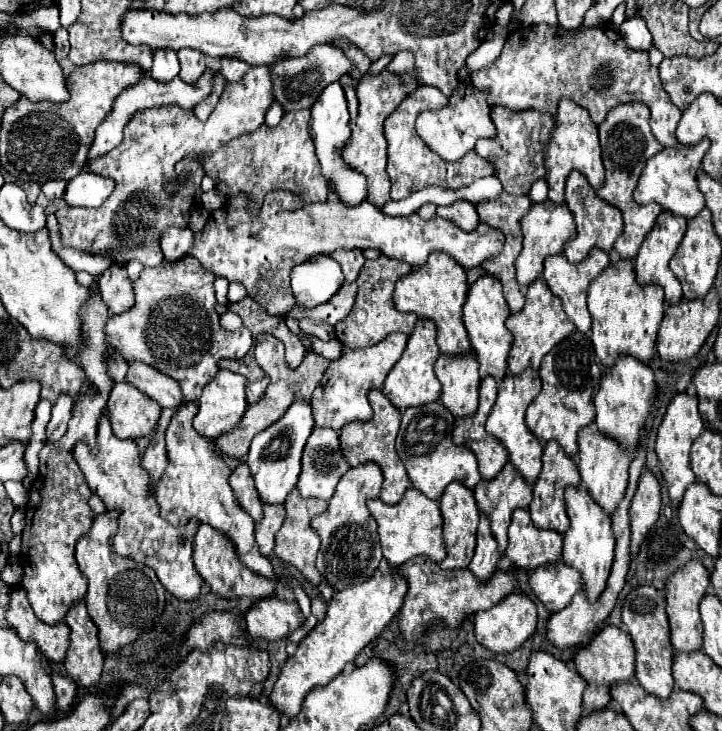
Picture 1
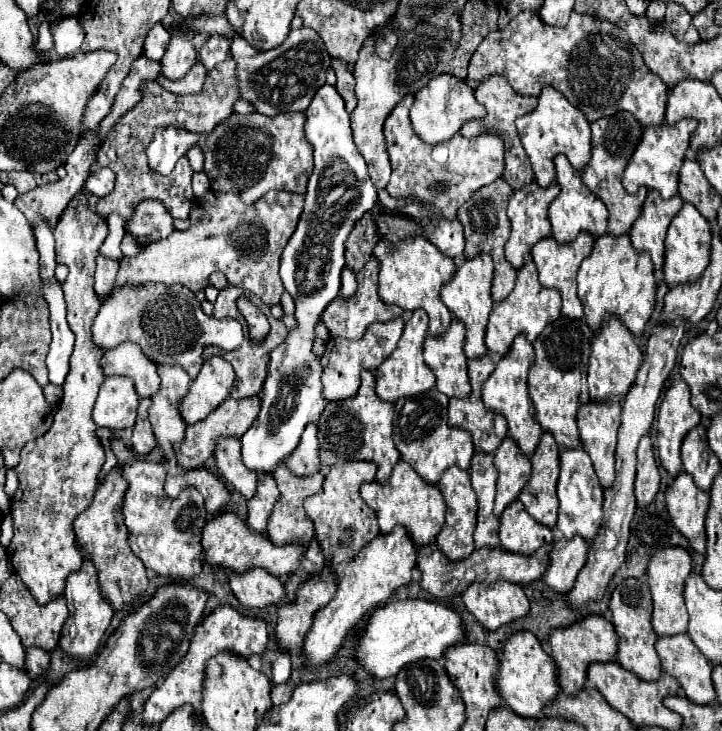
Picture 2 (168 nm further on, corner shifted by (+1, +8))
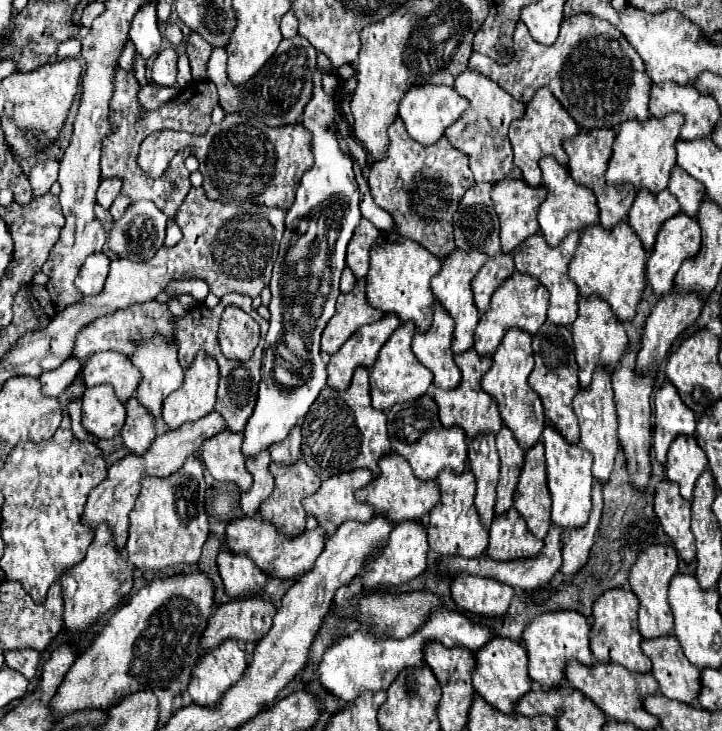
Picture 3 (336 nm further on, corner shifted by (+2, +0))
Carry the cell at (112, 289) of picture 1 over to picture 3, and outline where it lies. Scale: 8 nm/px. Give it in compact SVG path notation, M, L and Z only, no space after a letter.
M104 253L90 255L78 277L76 277L76 287L80 289L82 295L98 295L104 287L104 279L108 277L108 267L110 267L110 257Z

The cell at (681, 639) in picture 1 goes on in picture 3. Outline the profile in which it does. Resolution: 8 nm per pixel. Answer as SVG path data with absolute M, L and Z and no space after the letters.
M650 545L638 557L638 561L630 569L630 585L636 597L640 599L638 609L638 629L644 639L656 639L672 633L672 609L668 607L668 583L672 575L678 573L678 555L674 547L668 545Z

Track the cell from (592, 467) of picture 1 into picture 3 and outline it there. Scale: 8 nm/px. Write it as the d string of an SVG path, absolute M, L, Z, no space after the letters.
M602 367L596 369L592 385L584 391L580 391L574 397L574 413L578 417L580 423L580 445L584 449L588 449L594 455L594 467L592 467L592 475L600 485L606 485L614 467L614 457L620 451L618 445L618 415L616 415L616 401L614 401L614 391L612 391L612 383L610 383L610 373L604 371Z

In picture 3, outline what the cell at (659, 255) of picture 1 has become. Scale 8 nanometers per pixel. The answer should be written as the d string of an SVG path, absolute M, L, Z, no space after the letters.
M642 189L638 191L636 201L630 209L628 223L634 229L634 233L640 237L644 249L650 253L662 223L678 213L680 213L680 203L668 189L660 193L650 193Z

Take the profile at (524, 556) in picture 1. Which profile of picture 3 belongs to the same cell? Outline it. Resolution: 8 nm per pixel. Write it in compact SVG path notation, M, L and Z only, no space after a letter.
M510 507L504 515L494 517L494 523L490 527L488 557L496 561L526 559L538 555L542 547L544 541L530 533L526 521L514 507Z

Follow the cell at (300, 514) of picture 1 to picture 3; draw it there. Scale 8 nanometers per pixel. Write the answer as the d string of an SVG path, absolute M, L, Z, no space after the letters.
M300 461L292 467L282 465L282 463L270 463L270 473L274 475L276 485L274 485L272 495L260 505L260 515L264 521L270 521L272 525L276 525L276 529L280 533L284 533L284 537L294 539L294 537L302 535L304 525L306 525L306 513L302 509L302 499L306 499L306 495L316 493L316 489L320 489L320 485L322 485L322 479L304 461Z

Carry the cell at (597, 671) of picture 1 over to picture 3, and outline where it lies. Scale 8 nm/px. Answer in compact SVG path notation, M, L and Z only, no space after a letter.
M558 611L558 613L546 613L538 615L526 629L524 629L524 647L528 651L528 673L534 683L538 683L540 689L552 689L560 687L566 679L566 665L568 661L580 661L584 665L592 665L592 649L588 643L590 635L590 623L584 615L576 611Z

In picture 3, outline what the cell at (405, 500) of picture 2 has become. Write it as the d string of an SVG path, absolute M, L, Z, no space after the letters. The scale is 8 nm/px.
M390 453L380 459L380 477L372 479L366 487L356 491L356 499L374 507L376 515L388 519L392 525L400 525L404 521L422 521L436 503L440 503L440 491L434 481L420 481L412 473L412 467L402 455Z

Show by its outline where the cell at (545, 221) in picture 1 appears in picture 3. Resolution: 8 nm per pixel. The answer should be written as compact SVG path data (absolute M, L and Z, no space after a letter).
M498 181L492 189L492 201L496 207L496 213L500 217L500 241L502 241L502 251L512 253L524 239L532 237L538 233L538 207L540 203L548 197L548 189L544 185L538 187L528 187L524 181Z

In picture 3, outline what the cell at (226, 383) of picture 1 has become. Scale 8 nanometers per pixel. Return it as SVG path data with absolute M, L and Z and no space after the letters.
M200 351L200 353L196 355L194 363L192 363L192 365L186 369L186 373L184 373L184 385L182 385L178 391L170 393L170 395L164 399L164 407L162 407L162 419L164 419L164 423L166 423L170 429L176 429L176 427L180 427L180 425L184 425L184 423L198 421L198 419L202 419L204 415L212 413L212 411L214 411L214 405L216 405L216 387L218 387L218 381L220 381L218 375L220 375L220 373L218 373L216 361L214 361L208 353Z

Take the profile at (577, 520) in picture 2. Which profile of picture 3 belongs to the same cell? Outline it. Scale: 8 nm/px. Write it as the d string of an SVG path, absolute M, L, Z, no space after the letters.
M546 425L542 439L546 447L546 473L552 497L552 523L560 529L584 527L584 523L588 523L588 515L592 509L592 455L578 445L566 443L564 437L560 437L560 433L552 425Z

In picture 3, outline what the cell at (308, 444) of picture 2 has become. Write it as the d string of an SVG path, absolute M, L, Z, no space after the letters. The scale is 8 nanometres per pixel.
M292 429L288 439L284 439L282 443L274 445L270 449L270 455L272 455L272 461L276 463L284 463L284 465L292 465L292 463L298 463L302 461L302 435L300 435L300 429Z

